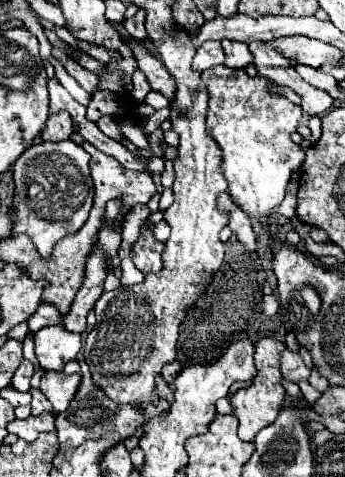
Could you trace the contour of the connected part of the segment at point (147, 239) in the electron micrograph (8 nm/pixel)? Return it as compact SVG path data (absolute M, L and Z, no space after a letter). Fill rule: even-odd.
M144 221L140 227L138 241L132 245L132 261L136 269L142 273L160 273L162 271L162 253L164 253L164 243L154 237L154 225Z

